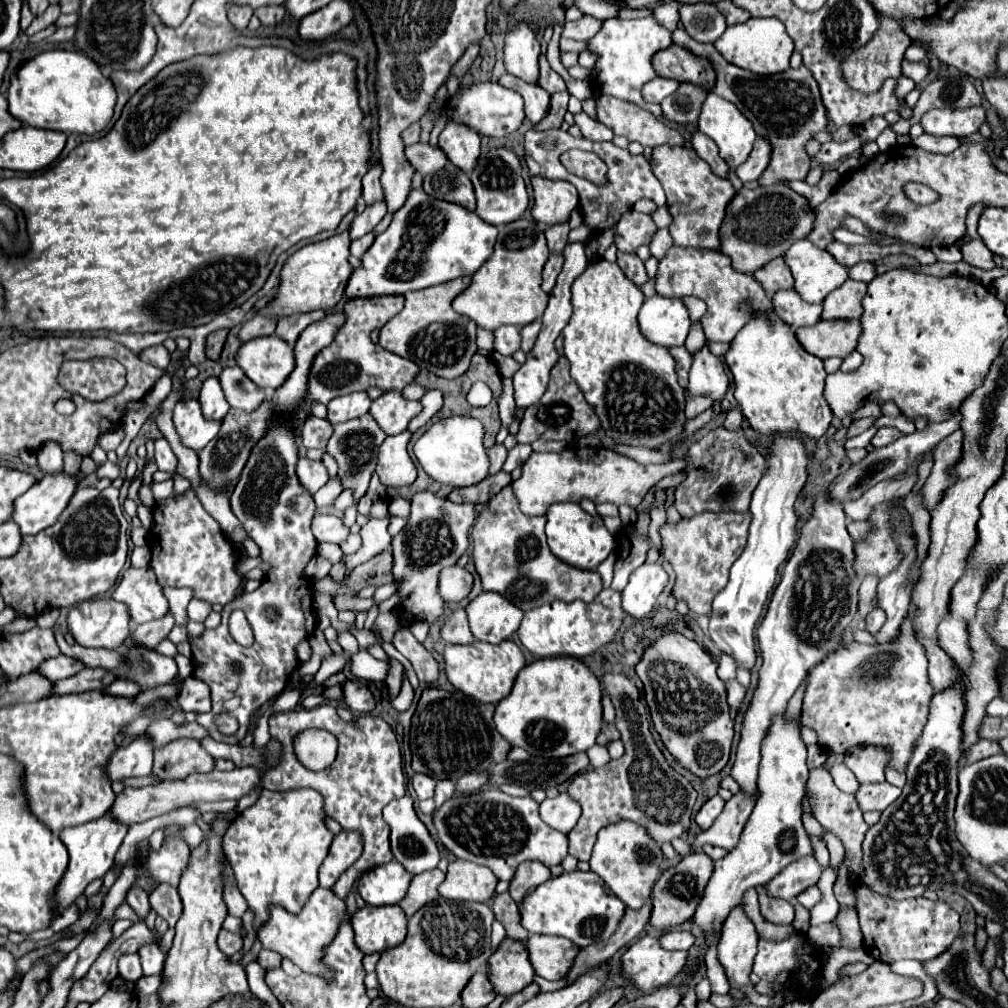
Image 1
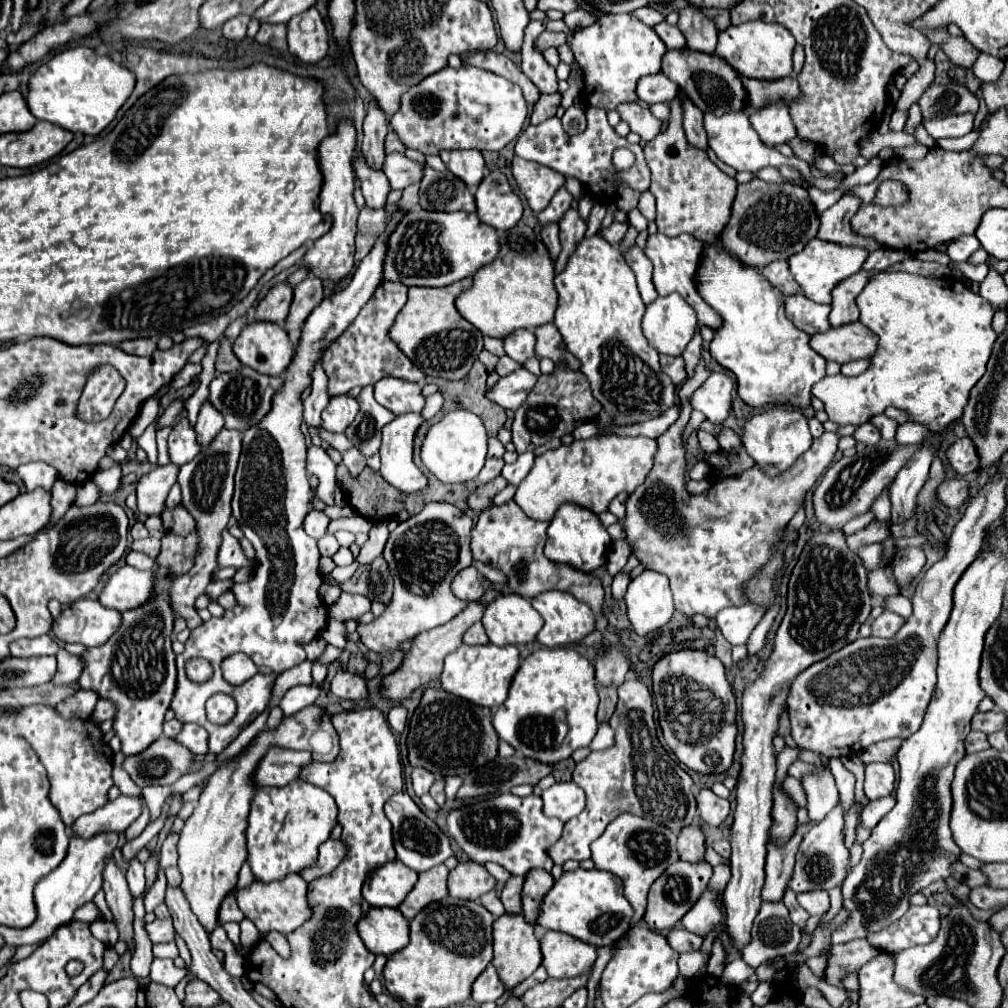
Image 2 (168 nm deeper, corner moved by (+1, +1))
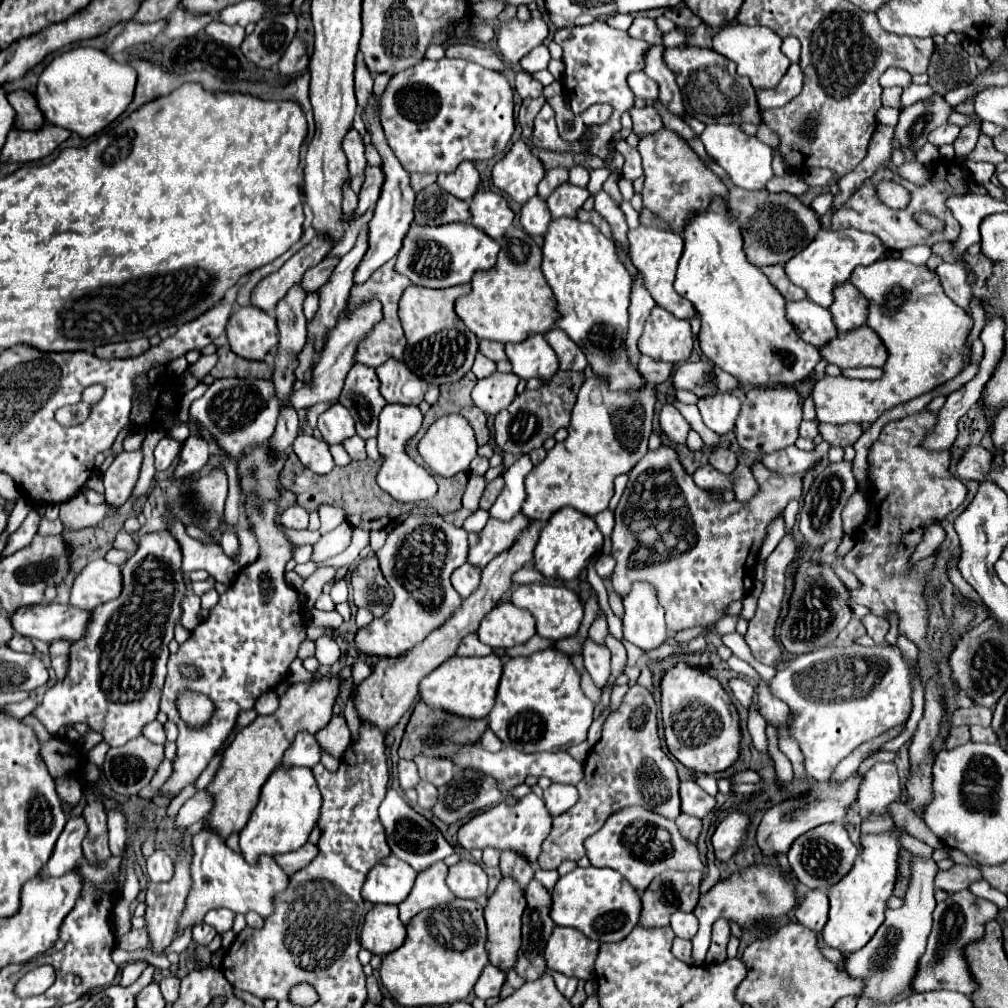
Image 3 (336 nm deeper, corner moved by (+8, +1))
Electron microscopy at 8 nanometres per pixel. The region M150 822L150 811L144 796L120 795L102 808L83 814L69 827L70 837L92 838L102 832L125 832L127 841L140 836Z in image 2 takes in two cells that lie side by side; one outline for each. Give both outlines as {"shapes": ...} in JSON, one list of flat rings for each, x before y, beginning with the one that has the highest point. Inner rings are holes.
{"shapes":[[[120,795,116,800,106,802,102,808,83,814,69,827,70,837,92,838,97,833,123,833,141,815,142,799,137,796]],[[140,795,140,799,142,799,141,815,135,819,134,823,129,826,129,829,124,831,124,835,127,841,131,841,132,839,136,839,137,836,140,836,141,832,143,832,143,829,146,828,146,826,150,822,150,811,149,807,147,806,146,800,142,795]]]}

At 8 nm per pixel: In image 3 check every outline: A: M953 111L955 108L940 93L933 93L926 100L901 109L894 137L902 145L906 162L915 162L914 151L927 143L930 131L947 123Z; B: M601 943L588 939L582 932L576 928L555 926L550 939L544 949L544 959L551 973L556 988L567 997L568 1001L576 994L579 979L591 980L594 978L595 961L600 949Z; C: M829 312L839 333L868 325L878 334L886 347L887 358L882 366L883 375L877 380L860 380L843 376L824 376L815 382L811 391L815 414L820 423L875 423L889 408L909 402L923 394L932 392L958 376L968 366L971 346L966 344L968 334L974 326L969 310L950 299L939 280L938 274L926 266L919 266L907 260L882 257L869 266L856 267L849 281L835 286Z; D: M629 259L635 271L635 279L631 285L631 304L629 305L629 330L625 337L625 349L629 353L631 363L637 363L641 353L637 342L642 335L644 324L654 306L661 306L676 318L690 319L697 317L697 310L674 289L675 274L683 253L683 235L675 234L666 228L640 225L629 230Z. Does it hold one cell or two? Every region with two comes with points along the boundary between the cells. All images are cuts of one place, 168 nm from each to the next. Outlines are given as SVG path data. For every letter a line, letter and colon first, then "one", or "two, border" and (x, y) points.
A: one
B: two, border (551, 973), (558, 971), (563, 975), (578, 979)
C: two, border (849, 280), (866, 301), (866, 324)
D: two, border (636, 270), (643, 277), (644, 286), (657, 304)

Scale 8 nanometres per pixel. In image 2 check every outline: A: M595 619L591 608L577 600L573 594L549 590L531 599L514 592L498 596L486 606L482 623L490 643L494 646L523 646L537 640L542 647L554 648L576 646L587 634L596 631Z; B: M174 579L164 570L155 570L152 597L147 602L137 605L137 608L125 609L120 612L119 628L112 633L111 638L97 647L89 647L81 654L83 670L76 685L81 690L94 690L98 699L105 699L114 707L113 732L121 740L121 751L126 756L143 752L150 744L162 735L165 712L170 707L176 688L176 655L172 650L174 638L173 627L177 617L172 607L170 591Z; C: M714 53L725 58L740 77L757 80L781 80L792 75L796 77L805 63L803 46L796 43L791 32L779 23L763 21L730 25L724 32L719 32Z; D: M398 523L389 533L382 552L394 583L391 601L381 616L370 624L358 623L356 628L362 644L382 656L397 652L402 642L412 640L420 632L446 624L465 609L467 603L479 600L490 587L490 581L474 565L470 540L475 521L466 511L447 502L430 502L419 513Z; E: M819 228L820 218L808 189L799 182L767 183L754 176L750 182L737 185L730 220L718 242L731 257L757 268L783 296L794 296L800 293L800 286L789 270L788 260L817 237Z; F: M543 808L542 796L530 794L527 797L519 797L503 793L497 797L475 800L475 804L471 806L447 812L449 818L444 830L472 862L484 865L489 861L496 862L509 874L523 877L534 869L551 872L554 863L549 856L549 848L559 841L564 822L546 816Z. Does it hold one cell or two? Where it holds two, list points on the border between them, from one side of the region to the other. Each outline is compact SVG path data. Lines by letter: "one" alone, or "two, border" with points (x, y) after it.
A: two, border (530, 599), (530, 605), (543, 621), (536, 633), (536, 639)
B: one
C: two, border (796, 43), (791, 54), (792, 74)
D: two, border (473, 565), (463, 568), (452, 579), (450, 586), (458, 597), (468, 602)
E: two, border (787, 261), (777, 259), (759, 270)
F: one

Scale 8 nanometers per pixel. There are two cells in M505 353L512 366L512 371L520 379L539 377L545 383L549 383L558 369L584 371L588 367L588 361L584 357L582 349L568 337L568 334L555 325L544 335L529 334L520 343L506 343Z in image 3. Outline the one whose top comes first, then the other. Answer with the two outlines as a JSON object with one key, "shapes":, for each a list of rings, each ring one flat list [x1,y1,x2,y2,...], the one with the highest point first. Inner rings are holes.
{"shapes":[[[553,325,553,328,544,334,544,339,547,339,548,345,554,350,560,370,584,371,588,367,582,349,560,328]],[[529,334,520,343,506,343,505,353,520,379,539,377,549,383,559,369,556,354,544,335]]]}

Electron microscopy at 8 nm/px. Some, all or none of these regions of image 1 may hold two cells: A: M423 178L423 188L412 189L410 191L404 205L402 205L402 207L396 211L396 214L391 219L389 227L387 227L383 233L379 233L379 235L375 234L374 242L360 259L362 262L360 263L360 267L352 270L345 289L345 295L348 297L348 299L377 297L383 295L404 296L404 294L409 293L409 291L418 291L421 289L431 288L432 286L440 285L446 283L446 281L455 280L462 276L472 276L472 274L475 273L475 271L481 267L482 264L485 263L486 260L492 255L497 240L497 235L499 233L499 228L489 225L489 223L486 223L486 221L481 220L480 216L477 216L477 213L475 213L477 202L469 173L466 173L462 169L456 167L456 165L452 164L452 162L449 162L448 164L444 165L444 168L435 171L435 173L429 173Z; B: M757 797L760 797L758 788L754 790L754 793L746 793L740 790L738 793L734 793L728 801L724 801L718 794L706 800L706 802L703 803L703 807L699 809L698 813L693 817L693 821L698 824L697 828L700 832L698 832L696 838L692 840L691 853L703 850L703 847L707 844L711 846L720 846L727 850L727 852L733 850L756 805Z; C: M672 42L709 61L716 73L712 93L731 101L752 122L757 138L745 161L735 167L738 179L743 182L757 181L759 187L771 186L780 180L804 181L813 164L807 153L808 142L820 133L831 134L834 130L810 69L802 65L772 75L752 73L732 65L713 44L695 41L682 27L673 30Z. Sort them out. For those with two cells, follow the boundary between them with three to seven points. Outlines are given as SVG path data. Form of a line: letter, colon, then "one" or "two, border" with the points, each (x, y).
A: two, border (423, 188), (425, 192), (435, 198), (450, 200), (474, 211)
B: two, border (725, 801), (723, 809), (713, 822), (707, 828), (700, 831)
C: two, border (757, 137), (761, 136), (768, 143), (770, 149), (768, 153), (769, 160), (757, 180)

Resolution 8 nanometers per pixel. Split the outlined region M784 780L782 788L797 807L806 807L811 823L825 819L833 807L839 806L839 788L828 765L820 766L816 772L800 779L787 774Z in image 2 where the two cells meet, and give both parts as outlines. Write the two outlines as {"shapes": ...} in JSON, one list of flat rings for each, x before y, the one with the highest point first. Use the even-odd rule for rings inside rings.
{"shapes":[[[828,765,820,766,816,772,800,778,806,797,806,809,811,823,825,819,833,807,839,806,841,796,835,776]],[[787,774,784,780,785,781,782,783,782,788,784,788,786,794,792,797,792,800,793,802,796,802,797,807,806,807,806,797,800,779,794,778,793,776]]]}

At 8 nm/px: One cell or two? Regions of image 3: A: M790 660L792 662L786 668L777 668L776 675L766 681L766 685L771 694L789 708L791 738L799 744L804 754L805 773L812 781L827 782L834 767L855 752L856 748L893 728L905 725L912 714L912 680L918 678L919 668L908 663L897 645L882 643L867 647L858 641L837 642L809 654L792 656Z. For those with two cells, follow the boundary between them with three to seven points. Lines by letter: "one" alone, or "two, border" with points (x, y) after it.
A: one

